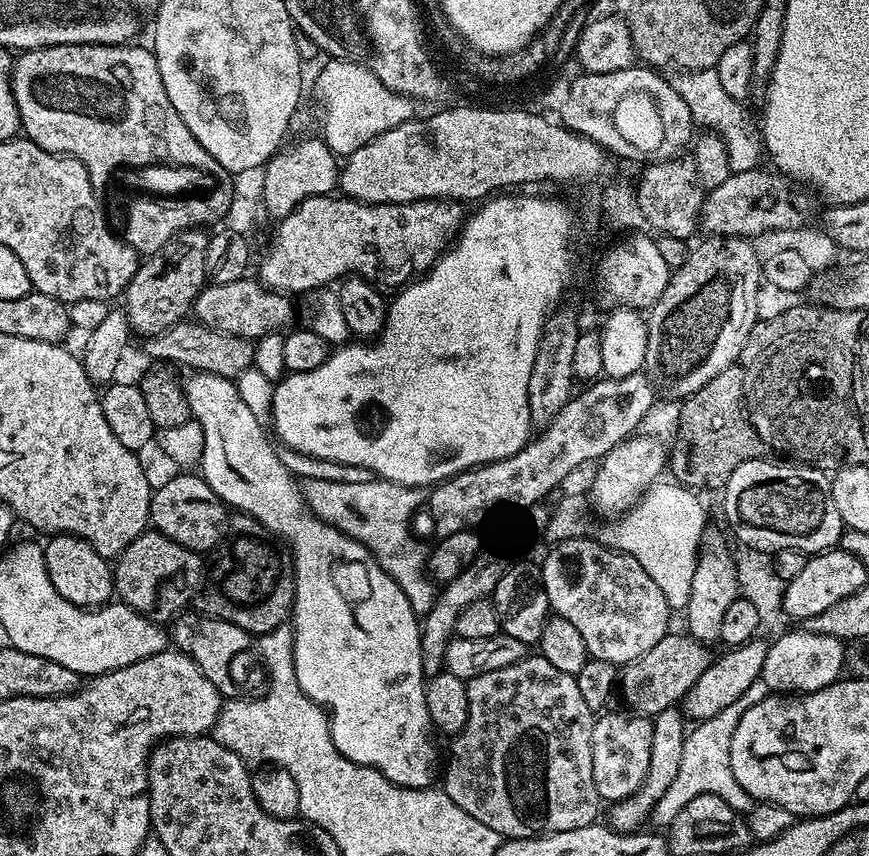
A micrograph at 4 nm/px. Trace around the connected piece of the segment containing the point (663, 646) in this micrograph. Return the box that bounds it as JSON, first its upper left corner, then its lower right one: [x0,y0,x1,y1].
[618,634,713,717]

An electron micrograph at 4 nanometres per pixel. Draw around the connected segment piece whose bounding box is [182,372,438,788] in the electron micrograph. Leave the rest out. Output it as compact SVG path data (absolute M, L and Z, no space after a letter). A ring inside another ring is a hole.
M192 372L189 377L189 380L185 379L182 384L184 397L192 411L192 419L198 421L202 426L202 434L204 435L204 449L198 461L199 475L203 476L204 481L210 486L210 490L214 490L214 494L218 494L218 498L225 506L229 509L236 508L232 510L245 516L253 516L265 530L272 533L273 537L283 541L290 549L292 578L296 581L296 593L292 595L292 610L290 613L292 657L294 658L294 678L298 678L298 686L302 690L302 694L309 696L315 704L320 705L327 712L330 738L334 742L338 754L342 754L350 762L378 770L390 782L394 782L403 788L433 787L435 780L432 779L435 776L437 779L438 764L436 768L436 744L432 741L434 729L430 714L426 710L424 651L420 645L422 624L418 619L418 613L410 606L406 594L402 594L398 582L394 582L394 578L390 578L390 574L386 574L386 570L380 568L380 564L372 557L370 550L366 550L366 546L362 546L354 538L342 534L334 526L322 522L308 508L297 477L293 476L287 466L280 461L280 452L277 445L270 439L265 425L247 408L246 402L242 402L242 398L238 398L238 390L235 383L229 377L215 376L209 372Z

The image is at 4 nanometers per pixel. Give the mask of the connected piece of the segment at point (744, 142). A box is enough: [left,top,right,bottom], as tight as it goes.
[671,68,762,173]

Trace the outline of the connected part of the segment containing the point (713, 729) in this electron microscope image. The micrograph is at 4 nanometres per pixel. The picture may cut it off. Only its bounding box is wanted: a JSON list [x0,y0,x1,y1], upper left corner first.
[650,679,769,826]

